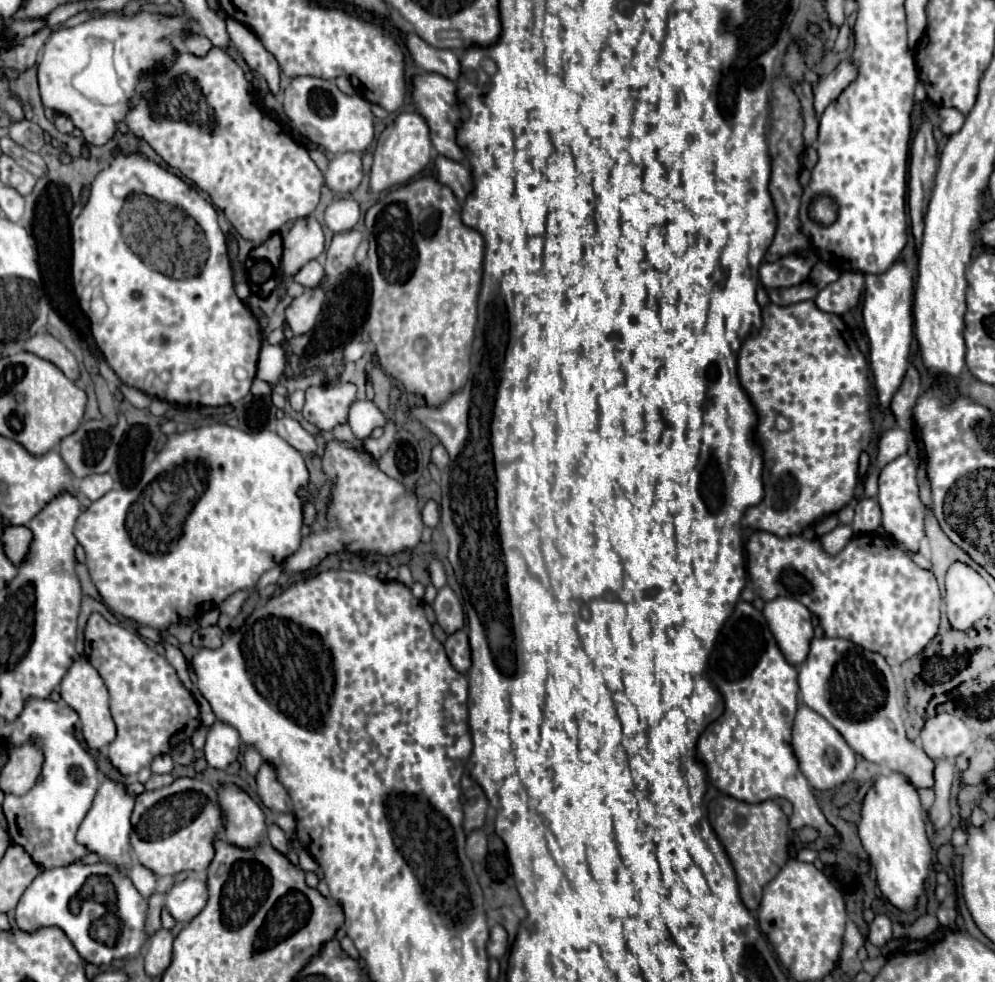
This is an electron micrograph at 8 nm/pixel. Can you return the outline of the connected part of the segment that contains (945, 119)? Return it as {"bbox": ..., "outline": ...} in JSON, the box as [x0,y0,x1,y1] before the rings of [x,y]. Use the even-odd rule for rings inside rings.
{"bbox":[936,107,964,135],"outline":[[[938,107],[938,113],[936,113],[936,123],[938,123],[938,129],[944,133],[944,135],[954,135],[962,129],[964,125],[964,115],[958,113],[958,109],[952,109],[952,107]]]}

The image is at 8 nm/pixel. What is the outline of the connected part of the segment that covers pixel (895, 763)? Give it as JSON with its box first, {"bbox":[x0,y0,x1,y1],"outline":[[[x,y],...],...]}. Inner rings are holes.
{"bbox":[798,637,936,789],"outline":[[[830,637],[814,639],[808,659],[798,667],[798,687],[802,693],[802,703],[814,709],[816,713],[820,713],[844,737],[844,741],[866,761],[876,763],[876,765],[886,763],[894,771],[906,775],[910,783],[918,789],[934,787],[936,761],[932,761],[918,745],[914,745],[906,737],[904,721],[902,721],[902,707],[900,707],[900,697],[898,697],[898,683],[892,675],[890,665],[886,663],[882,655],[866,653],[866,649],[846,639],[830,639]]]}

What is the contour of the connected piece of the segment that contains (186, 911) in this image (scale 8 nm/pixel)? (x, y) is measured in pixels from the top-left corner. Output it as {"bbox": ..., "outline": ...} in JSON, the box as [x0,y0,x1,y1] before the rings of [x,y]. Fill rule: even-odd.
{"bbox":[166,879,206,923],"outline":[[[186,879],[176,883],[166,893],[166,909],[176,923],[192,921],[206,905],[206,883],[204,879]]]}

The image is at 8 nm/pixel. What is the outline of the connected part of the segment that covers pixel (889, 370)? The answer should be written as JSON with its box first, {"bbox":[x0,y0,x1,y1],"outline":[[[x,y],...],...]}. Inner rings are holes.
{"bbox":[864,261,912,411],"outline":[[[896,261],[888,271],[868,277],[864,295],[864,331],[870,341],[869,366],[878,403],[884,411],[890,409],[894,393],[900,389],[908,369],[910,341],[912,341],[912,273],[904,261]]]}

